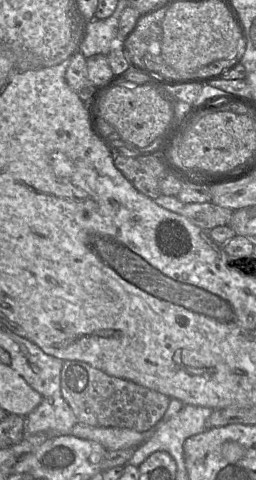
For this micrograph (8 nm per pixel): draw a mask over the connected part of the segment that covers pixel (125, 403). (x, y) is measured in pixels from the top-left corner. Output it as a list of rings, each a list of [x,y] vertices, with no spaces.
[[[64,360],[60,388],[78,423],[95,427],[129,428],[139,432],[146,432],[161,422],[171,399],[130,380],[108,375],[79,360]]]

